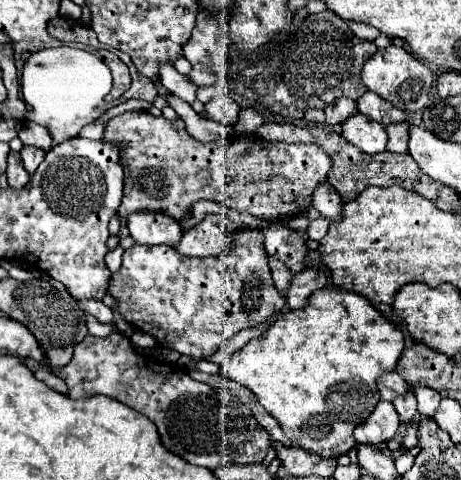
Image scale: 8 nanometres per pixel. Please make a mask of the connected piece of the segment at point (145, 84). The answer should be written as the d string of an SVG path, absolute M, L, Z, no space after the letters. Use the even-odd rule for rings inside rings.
M146 78L146 80L142 80L142 82L132 82L132 86L128 88L128 92L120 98L120 100L116 100L114 104L118 104L118 102L126 102L126 100L130 100L130 98L136 98L136 100L146 100L146 102L154 102L154 98L158 96L158 92L156 92L156 88L154 88L154 84ZM138 96L142 96L142 98L138 98Z

